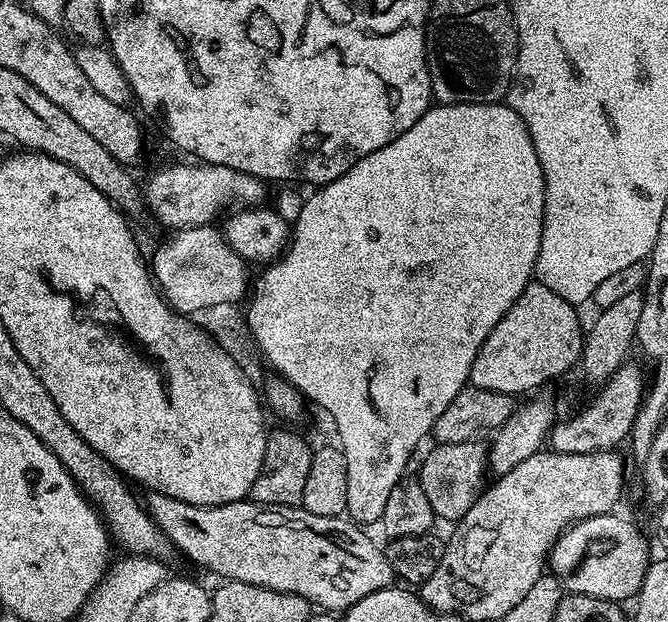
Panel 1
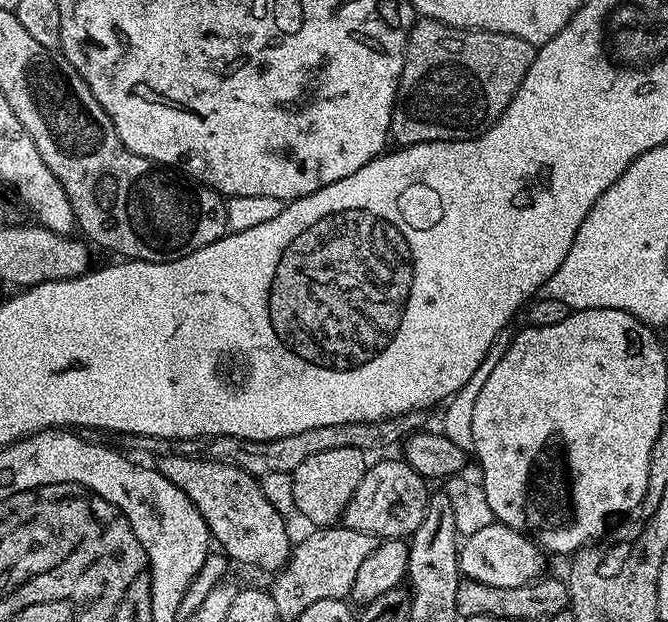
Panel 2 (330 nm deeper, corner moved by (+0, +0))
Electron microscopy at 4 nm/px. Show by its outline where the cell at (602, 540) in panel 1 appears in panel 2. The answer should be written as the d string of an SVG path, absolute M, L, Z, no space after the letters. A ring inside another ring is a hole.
M495 522L467 537L459 545L458 559L461 573L469 580L486 582L490 586L522 586L535 581L543 573L540 571L544 568L546 556L540 545L525 533Z

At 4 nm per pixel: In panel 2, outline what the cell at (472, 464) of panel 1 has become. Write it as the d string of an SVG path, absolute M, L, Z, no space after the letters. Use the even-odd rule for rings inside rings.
M404 458L398 460L380 460L369 467L364 473L362 482L358 482L358 490L354 490L354 498L346 506L342 517L343 527L350 530L369 532L377 538L408 538L422 526L422 518L426 518L428 497L430 495L429 481L420 476L418 470L407 463Z

